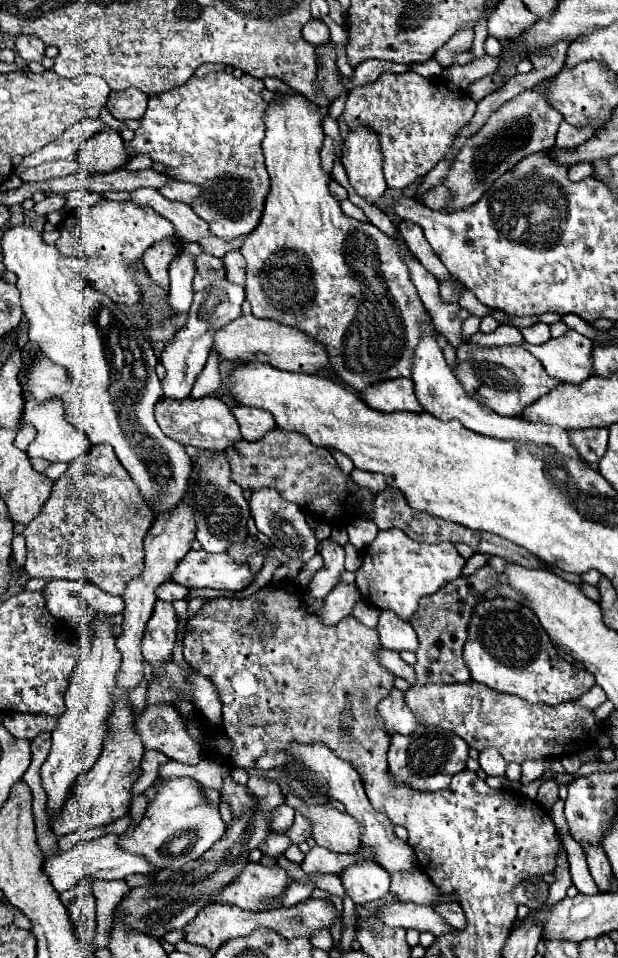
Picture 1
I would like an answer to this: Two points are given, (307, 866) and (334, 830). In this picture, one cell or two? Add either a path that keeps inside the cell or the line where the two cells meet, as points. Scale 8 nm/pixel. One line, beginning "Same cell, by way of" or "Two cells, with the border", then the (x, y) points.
Two cells, with the border (315, 844), (326, 848), (326, 850), (344, 854), (356, 854), (358, 850), (365, 847)

